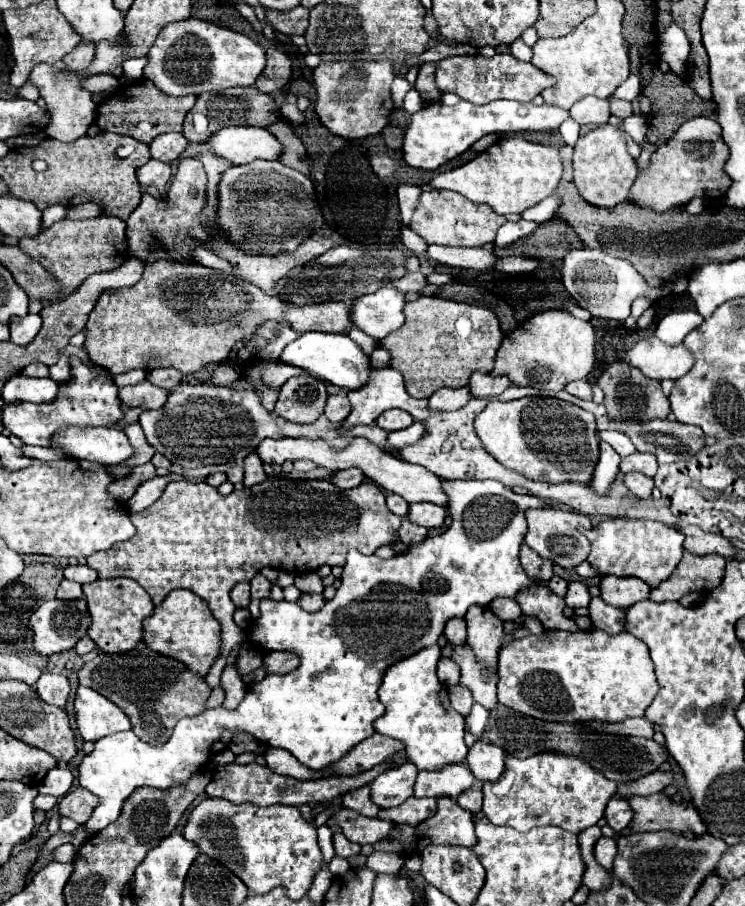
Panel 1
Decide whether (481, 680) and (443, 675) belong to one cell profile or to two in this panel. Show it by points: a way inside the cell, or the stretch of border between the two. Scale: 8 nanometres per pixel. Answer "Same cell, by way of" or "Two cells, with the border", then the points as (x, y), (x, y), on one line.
Two cells, with the border (451, 658), (460, 666), (461, 677), (459, 682)

